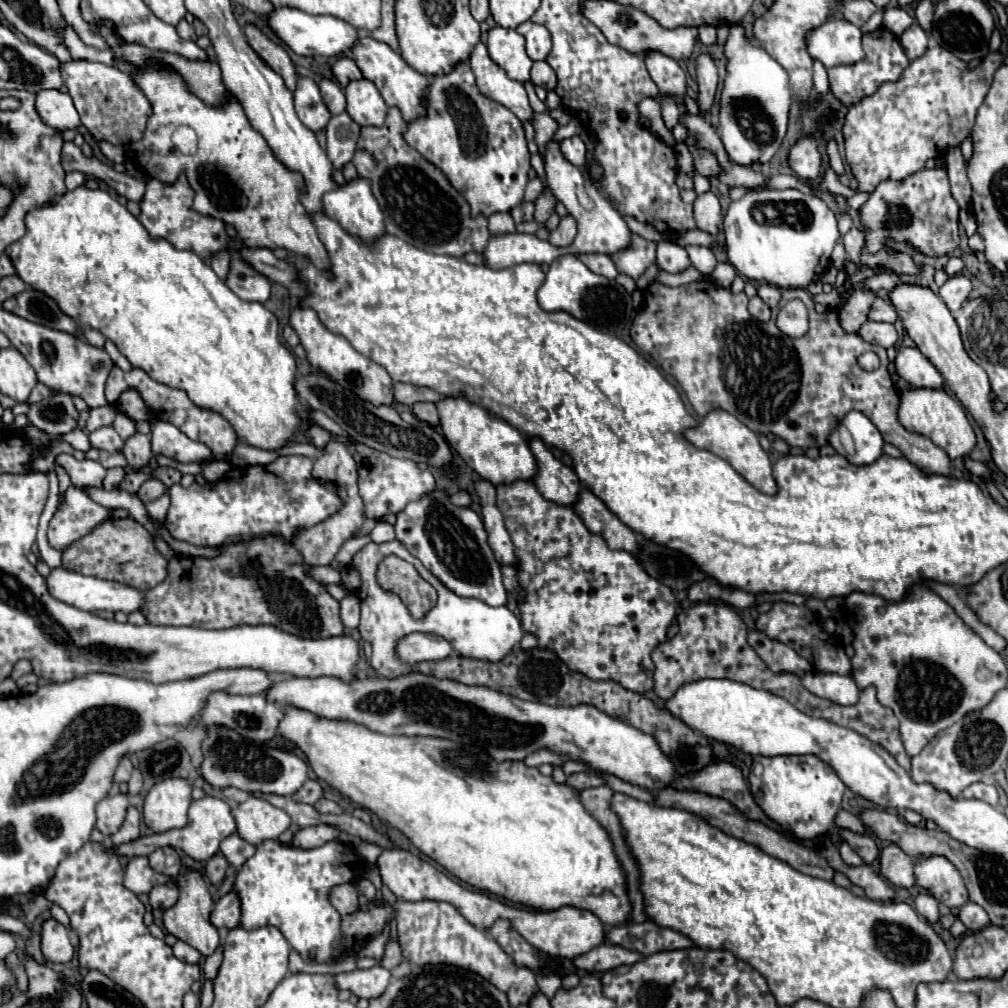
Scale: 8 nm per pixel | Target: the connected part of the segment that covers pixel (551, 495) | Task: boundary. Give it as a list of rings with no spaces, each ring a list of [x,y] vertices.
[[[532,437],[528,439],[528,447],[536,459],[536,475],[534,485],[538,491],[548,499],[556,501],[560,505],[572,505],[578,497],[578,491],[582,489],[574,469],[566,467],[562,461],[558,461],[550,449],[542,443],[542,439]]]

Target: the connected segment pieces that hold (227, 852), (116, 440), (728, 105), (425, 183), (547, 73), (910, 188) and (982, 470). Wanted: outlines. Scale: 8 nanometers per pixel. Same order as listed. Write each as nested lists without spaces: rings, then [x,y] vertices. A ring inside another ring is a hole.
[[[234,833],[232,837],[228,837],[228,839],[222,841],[220,851],[222,851],[222,855],[226,857],[226,861],[228,861],[230,865],[240,867],[240,865],[244,865],[244,861],[246,861],[248,857],[252,857],[252,853],[256,851],[256,847],[254,847],[252,843],[248,843],[248,841],[240,839],[240,837]]]
[[[112,427],[96,429],[96,431],[88,433],[88,439],[90,439],[90,447],[100,449],[100,451],[108,451],[108,453],[118,453],[124,445],[120,435]]]
[[[742,23],[728,25],[728,39],[724,43],[724,57],[726,57],[726,79],[724,79],[724,89],[720,95],[720,123],[718,123],[720,139],[726,147],[728,157],[738,165],[768,163],[774,157],[774,153],[778,151],[778,147],[782,145],[782,139],[786,135],[788,111],[792,105],[788,73],[762,47],[756,47],[746,37],[746,29]]]
[[[390,107],[382,127],[362,129],[354,153],[358,175],[372,181],[372,193],[384,213],[386,233],[428,253],[452,257],[462,257],[468,251],[482,253],[490,237],[486,217],[470,217],[466,199],[450,185],[448,177],[404,141],[406,129],[408,123],[402,119],[400,109]]]
[[[536,61],[532,67],[532,83],[544,87],[546,91],[552,91],[556,87],[556,73],[546,61]]]
[[[944,167],[920,169],[900,181],[882,181],[870,199],[860,207],[862,223],[868,227],[868,251],[878,251],[888,239],[906,241],[922,253],[940,257],[958,247],[958,203],[950,193],[948,173]]]
[[[966,457],[966,459],[964,459],[964,467],[966,467],[966,469],[968,469],[972,475],[976,475],[976,477],[986,477],[986,479],[990,479],[988,469],[986,469],[982,463],[972,461],[970,457]]]

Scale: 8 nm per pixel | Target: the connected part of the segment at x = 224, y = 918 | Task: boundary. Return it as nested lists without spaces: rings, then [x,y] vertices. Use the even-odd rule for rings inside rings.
[[[234,891],[220,897],[220,901],[214,905],[212,915],[210,915],[210,923],[216,929],[222,929],[222,927],[234,929],[240,925],[240,901]]]

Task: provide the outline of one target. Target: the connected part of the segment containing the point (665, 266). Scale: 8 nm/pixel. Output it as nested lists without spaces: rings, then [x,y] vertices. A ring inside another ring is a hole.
[[[660,241],[656,247],[656,263],[666,273],[680,273],[690,265],[690,259],[680,245],[672,241]]]

